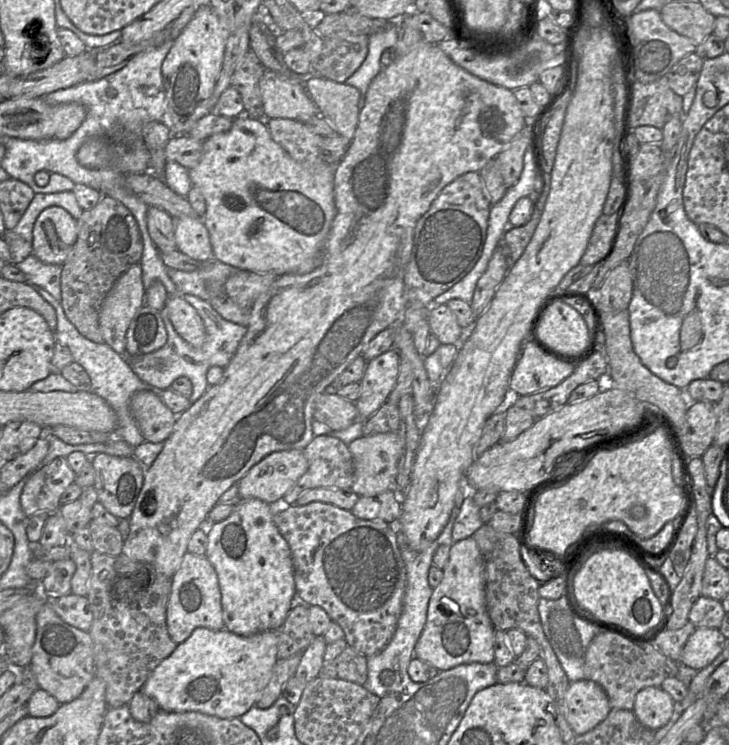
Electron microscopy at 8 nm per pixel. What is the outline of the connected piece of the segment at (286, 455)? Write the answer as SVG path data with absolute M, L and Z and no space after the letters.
M301 449L273 452L254 465L238 482L240 499L277 502L307 472L308 461Z

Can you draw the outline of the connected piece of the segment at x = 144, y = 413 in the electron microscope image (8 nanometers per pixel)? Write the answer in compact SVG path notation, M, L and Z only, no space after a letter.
M153 388L135 392L129 401L129 408L145 441L164 443L172 434L177 416L162 402Z

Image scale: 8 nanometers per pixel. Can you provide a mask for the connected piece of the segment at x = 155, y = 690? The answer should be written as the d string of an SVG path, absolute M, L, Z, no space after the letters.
M198 627L155 668L141 690L153 698L161 710L167 712L200 712L222 719L240 718L255 706L268 684L278 661L279 640L280 629L243 637L225 628L213 631Z

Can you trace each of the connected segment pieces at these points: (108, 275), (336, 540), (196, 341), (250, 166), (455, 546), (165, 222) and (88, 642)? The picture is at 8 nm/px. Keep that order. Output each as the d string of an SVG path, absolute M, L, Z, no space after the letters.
M103 196L95 207L83 211L77 220L77 240L61 269L61 300L67 319L78 332L95 343L103 343L99 328L99 312L108 292L117 279L133 264L139 263L143 242L137 221L131 211L120 201L109 196Z
M320 501L311 502L307 505L291 505L285 511L274 514L274 523L291 549L296 593L303 599L304 603L323 608L332 621L336 622L343 629L345 640L350 647L366 657L381 652L389 644L396 631L402 613L403 598L407 584L406 566L397 543L397 532L402 531L399 528L399 523L387 523L383 520L362 520L354 516L351 511Z
M181 295L168 296L165 307L177 334L199 348L205 341L205 327L197 311Z
M241 115L233 120L230 130L211 135L204 140L203 153L199 163L189 170L189 177L193 186L200 189L205 200L203 223L209 232L213 258L239 270L257 273L271 273L277 277L285 274L307 274L316 269L322 260L324 243L335 217L334 177L336 164L329 164L323 160L313 163L300 163L292 159L289 154L271 137L265 120Z
M473 537L453 542L443 579L433 589L427 620L415 645L414 657L446 671L462 664L492 663L495 628L486 603L486 572L480 549Z
M155 206L148 207L146 218L148 234L159 252L176 250L173 218Z
M45 602L36 616L36 637L30 662L39 688L52 695L60 704L81 695L95 676L93 642L88 632L64 622Z

